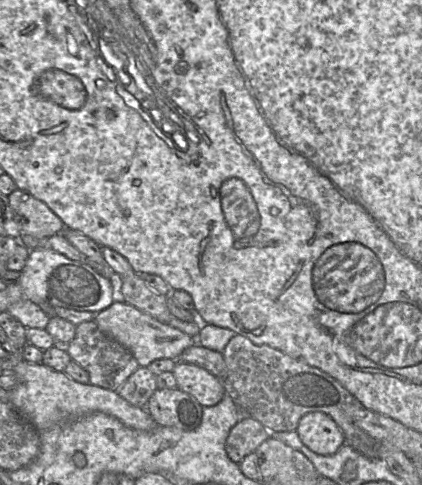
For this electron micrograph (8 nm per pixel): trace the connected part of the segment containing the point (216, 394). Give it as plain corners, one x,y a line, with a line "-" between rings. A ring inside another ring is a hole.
176,361
172,373
177,388
194,397
203,407
215,406
225,395
223,380
200,366

